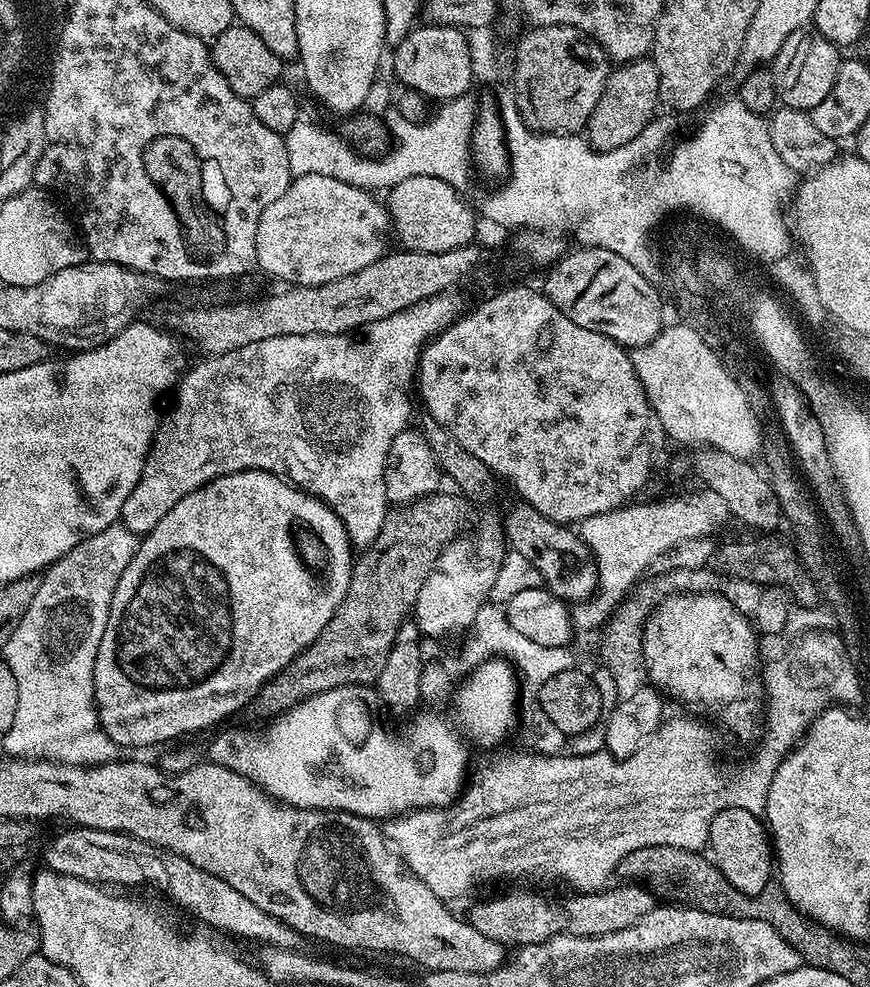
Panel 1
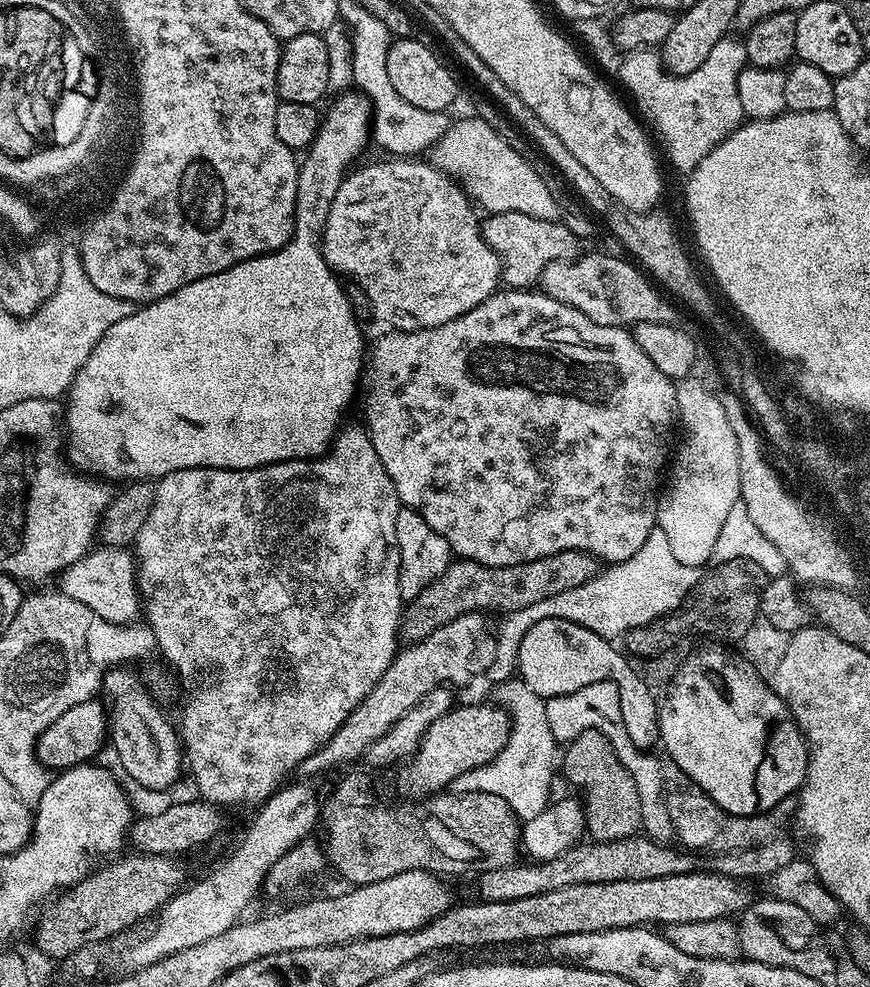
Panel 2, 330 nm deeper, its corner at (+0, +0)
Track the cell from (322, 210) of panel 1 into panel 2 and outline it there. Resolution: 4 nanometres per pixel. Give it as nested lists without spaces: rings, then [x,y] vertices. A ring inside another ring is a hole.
[[[392,158],[387,162],[389,164],[368,164],[365,168],[357,167],[344,177],[342,186],[338,186],[338,194],[334,194],[334,202],[330,205],[330,214],[326,217],[324,235],[320,237],[320,249],[324,252],[326,262],[332,267],[333,272],[344,278],[352,276],[348,277],[351,283],[357,284],[370,302],[371,315],[377,316],[382,323],[388,324],[384,326],[398,332],[417,332],[434,326],[442,326],[442,322],[450,322],[454,318],[466,314],[466,310],[474,310],[474,306],[486,302],[486,298],[490,298],[493,292],[501,287],[500,257],[494,254],[494,250],[490,250],[490,246],[484,240],[482,224],[478,216],[476,220],[477,209],[468,193],[456,183],[455,179],[445,176],[439,168],[428,162],[416,164],[420,162],[413,162],[408,158]]]

